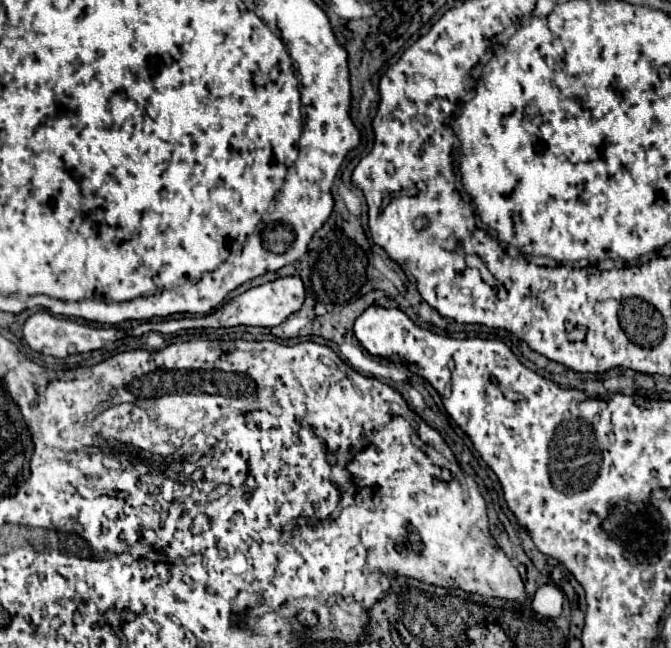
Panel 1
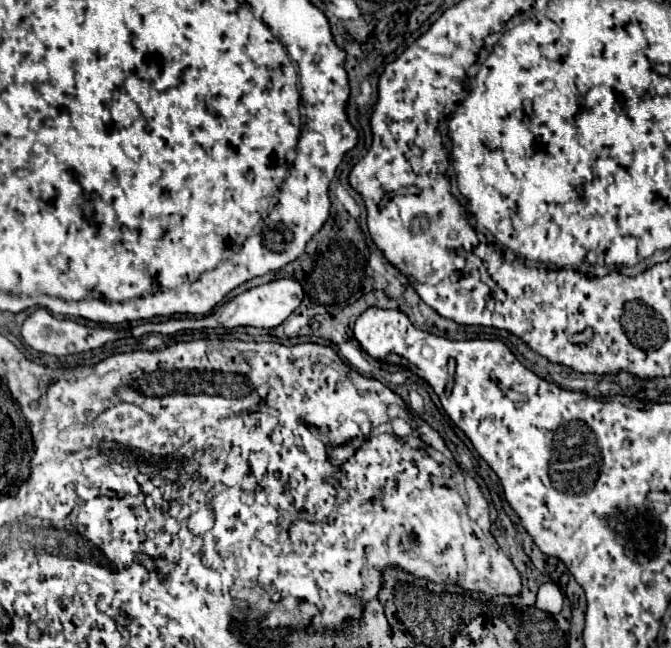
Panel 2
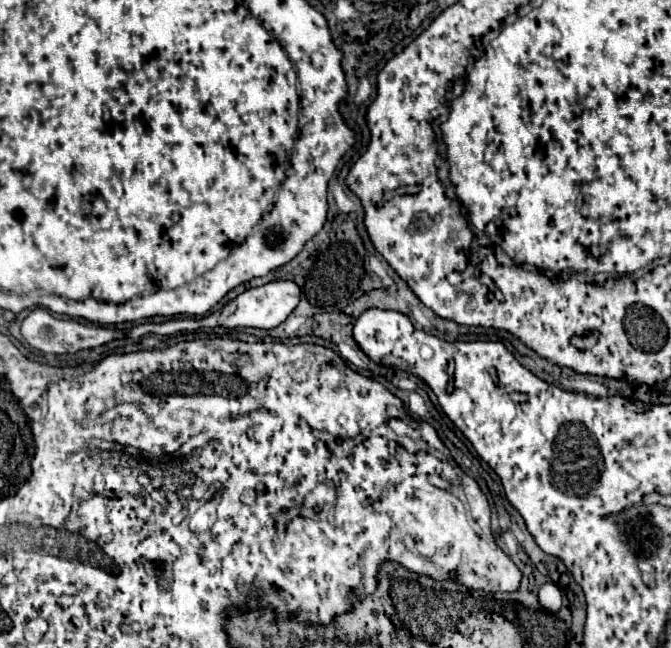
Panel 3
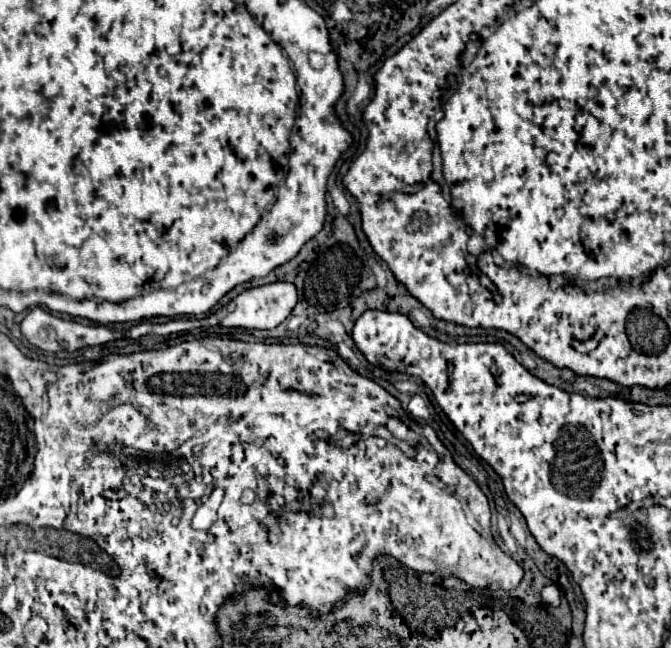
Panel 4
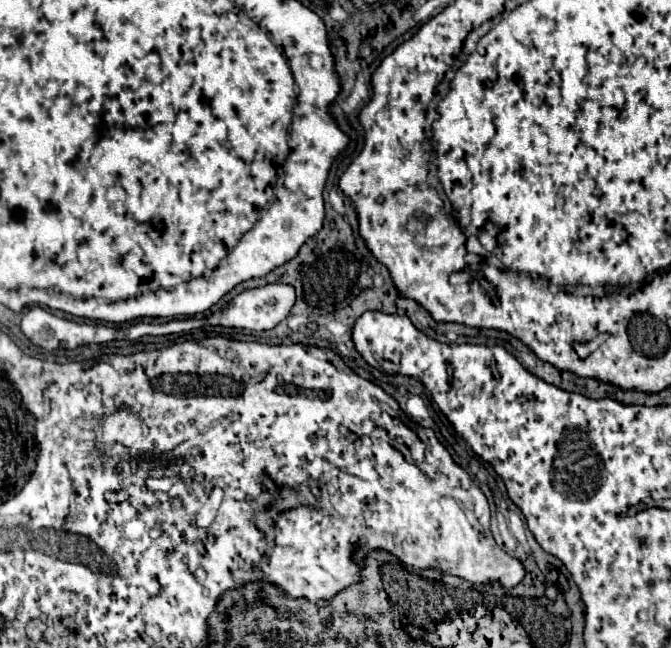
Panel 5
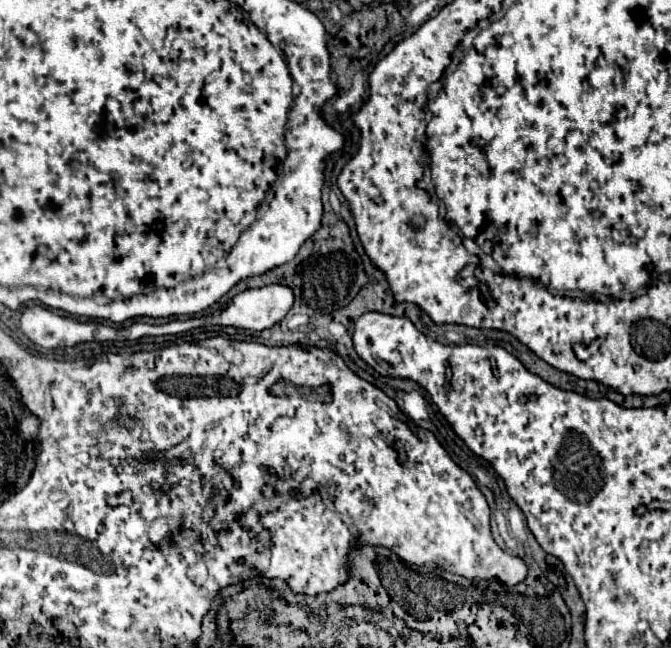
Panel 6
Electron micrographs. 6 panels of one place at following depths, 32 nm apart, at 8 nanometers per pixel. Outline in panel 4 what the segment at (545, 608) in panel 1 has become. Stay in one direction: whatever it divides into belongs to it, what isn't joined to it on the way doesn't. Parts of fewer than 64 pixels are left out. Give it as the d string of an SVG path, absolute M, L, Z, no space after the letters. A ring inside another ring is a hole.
M548 584L544 590L542 590L542 600L550 606L558 606L560 602L560 590L554 586L554 584Z

